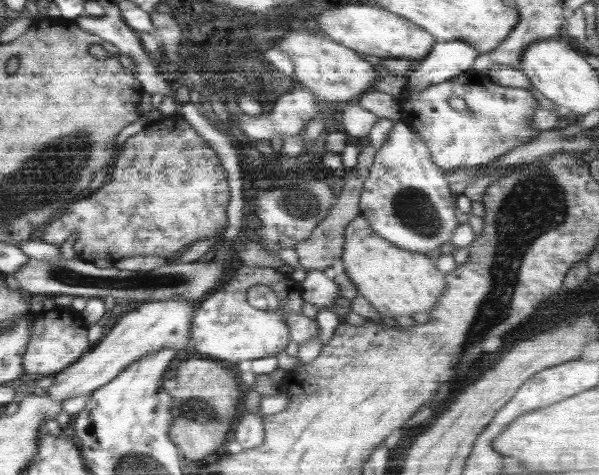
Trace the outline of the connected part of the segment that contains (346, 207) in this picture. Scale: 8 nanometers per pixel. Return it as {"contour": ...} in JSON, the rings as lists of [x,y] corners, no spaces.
{"contour":[[[367,144],[367,146],[361,150],[358,155],[358,162],[354,166],[353,171],[347,172],[348,175],[345,185],[340,196],[336,199],[336,203],[331,207],[329,214],[312,230],[311,236],[307,240],[300,242],[293,248],[297,260],[299,260],[299,265],[303,266],[303,268],[319,269],[323,271],[331,267],[339,257],[342,257],[346,241],[344,237],[345,227],[360,214],[360,196],[365,179],[369,177],[375,153],[376,148],[371,144]]]}

